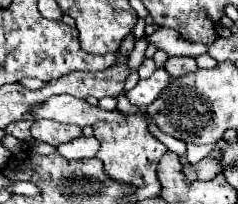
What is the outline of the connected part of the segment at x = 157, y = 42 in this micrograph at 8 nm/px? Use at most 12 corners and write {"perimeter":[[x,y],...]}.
{"perimeter":[[158,27],[146,35],[148,45],[168,57],[198,57],[208,51],[202,43],[184,41],[174,29]]}

